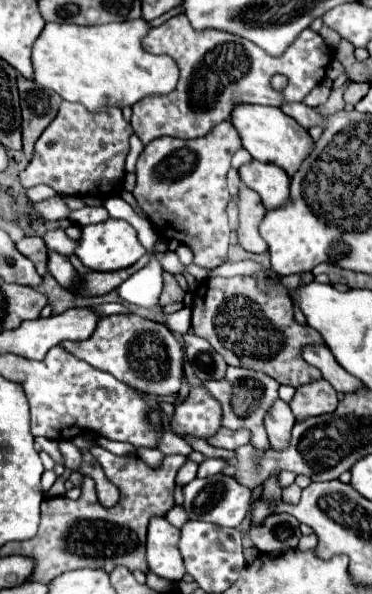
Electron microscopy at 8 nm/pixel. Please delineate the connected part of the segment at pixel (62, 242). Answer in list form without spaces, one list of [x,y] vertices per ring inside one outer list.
[[[52,229],[52,231],[46,231],[46,235],[42,237],[46,247],[48,249],[56,249],[56,251],[62,251],[64,255],[72,255],[74,253],[74,247],[78,245],[78,241],[72,241],[66,237],[66,233],[62,229]]]

